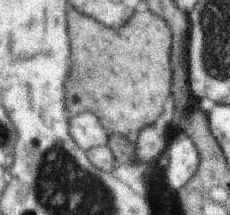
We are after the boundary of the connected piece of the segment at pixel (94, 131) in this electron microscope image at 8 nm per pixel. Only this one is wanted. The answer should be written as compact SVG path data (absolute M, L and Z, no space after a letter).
M83 112L73 116L71 131L74 140L86 151L94 147L106 146L110 136L106 132L102 119L95 112Z

